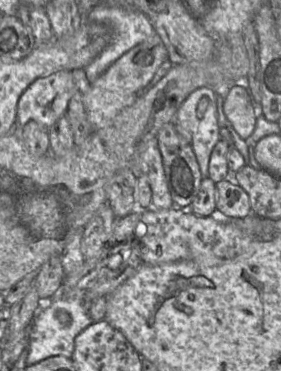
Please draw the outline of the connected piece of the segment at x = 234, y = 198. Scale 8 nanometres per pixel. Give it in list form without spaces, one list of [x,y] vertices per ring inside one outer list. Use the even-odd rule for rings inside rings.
[[[231,176],[216,183],[216,208],[229,218],[246,217],[252,213],[248,194]]]

